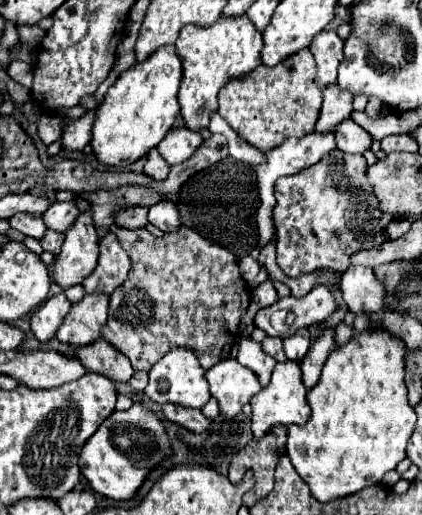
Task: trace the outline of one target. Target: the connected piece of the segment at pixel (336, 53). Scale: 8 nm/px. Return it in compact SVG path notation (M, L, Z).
M323 30L321 34L317 34L317 38L313 38L309 48L317 62L319 88L333 84L337 80L337 68L343 60L343 40L337 36L337 32Z

